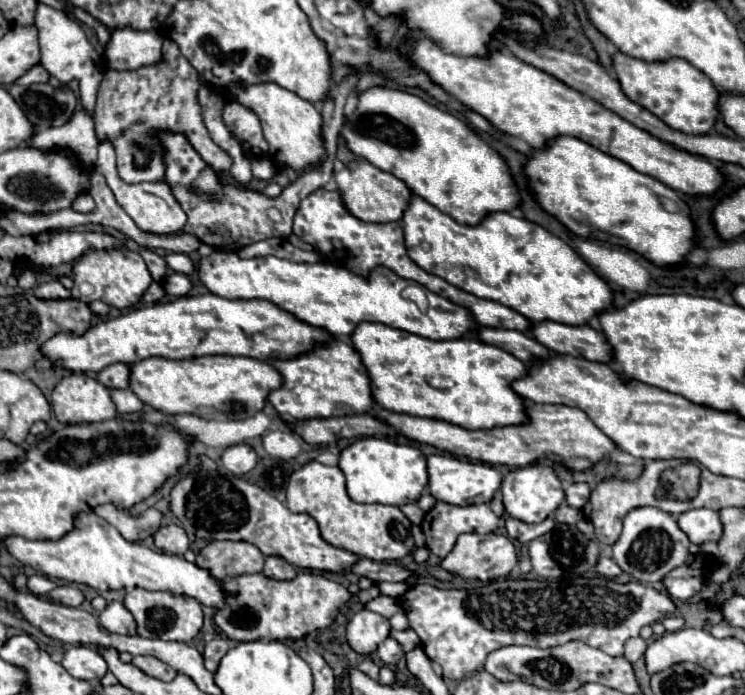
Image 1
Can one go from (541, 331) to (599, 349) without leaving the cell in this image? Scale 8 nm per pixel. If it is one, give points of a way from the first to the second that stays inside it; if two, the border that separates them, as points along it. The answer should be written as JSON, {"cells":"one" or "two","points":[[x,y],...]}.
{"cells":"one","points":[[552,337],[582,344],[590,347]]}

